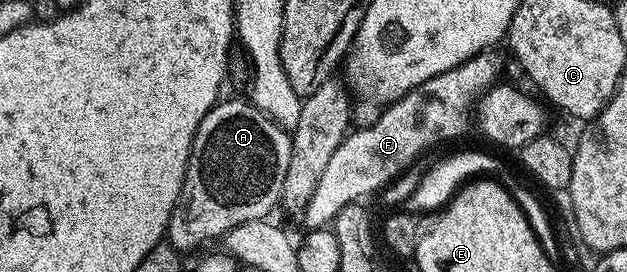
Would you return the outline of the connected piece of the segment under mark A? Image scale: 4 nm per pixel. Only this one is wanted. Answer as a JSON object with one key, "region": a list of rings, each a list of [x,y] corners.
{"region":[[[219,101],[200,120],[190,145],[190,155],[186,161],[186,175],[182,181],[182,191],[174,203],[174,211],[166,226],[165,237],[179,252],[194,250],[213,238],[220,239],[230,230],[246,221],[265,219],[273,206],[279,205],[284,184],[284,172],[288,172],[291,135],[281,130],[264,112],[260,112],[249,101]]]}

